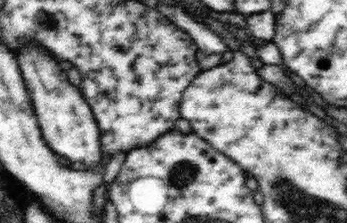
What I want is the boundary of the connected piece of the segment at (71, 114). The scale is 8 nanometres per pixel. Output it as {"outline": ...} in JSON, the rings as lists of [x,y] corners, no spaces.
{"outline":[[[28,44],[23,51],[16,54],[16,62],[24,74],[25,85],[28,86],[42,137],[47,145],[57,156],[65,158],[75,167],[101,170],[100,160],[104,158],[104,151],[97,120],[82,92],[68,80],[60,62],[51,59],[44,50],[39,50],[34,44]]]}

